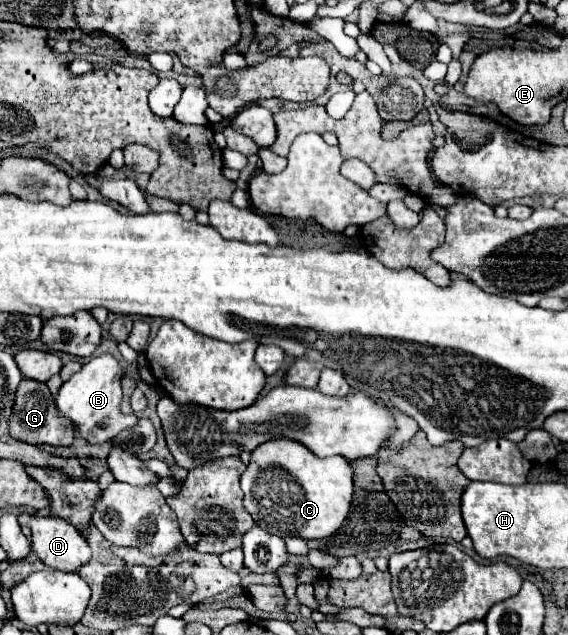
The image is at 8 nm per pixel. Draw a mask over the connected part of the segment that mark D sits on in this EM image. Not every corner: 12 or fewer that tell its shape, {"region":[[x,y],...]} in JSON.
{"region":[[19,517],[31,525],[35,555],[77,573],[91,557],[85,537],[57,517]]}

